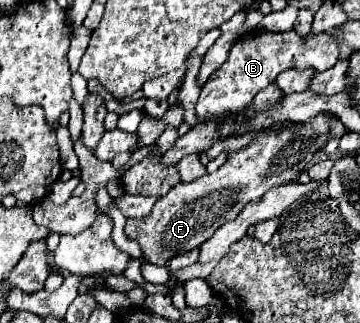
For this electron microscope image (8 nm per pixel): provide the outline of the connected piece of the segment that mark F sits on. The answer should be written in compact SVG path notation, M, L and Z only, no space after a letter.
M317 113L309 121L291 123L279 133L261 133L255 143L229 155L215 173L207 173L191 183L175 185L167 195L157 199L147 217L127 219L125 235L141 245L143 259L153 265L167 265L173 255L199 247L221 225L237 219L247 203L261 201L271 187L297 181L299 175L313 163L317 153L327 145L331 121L333 113Z

